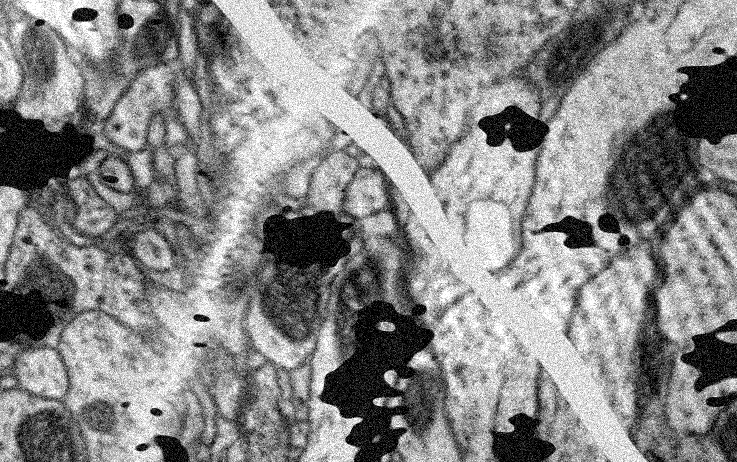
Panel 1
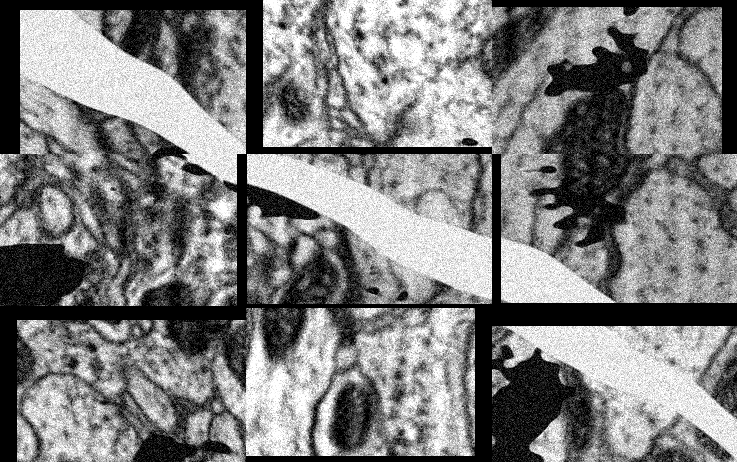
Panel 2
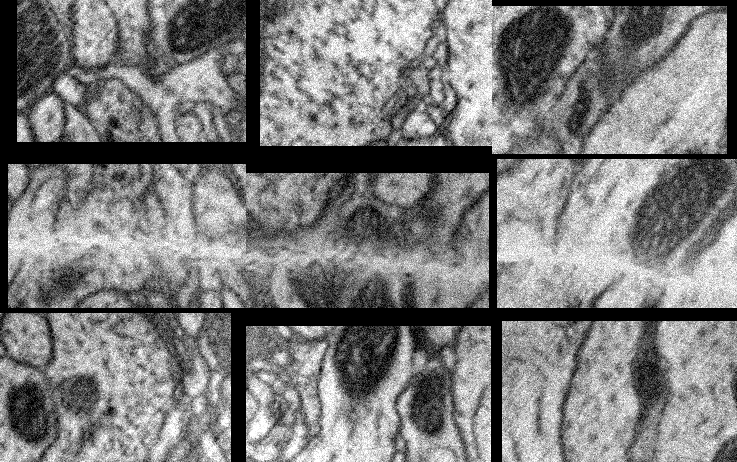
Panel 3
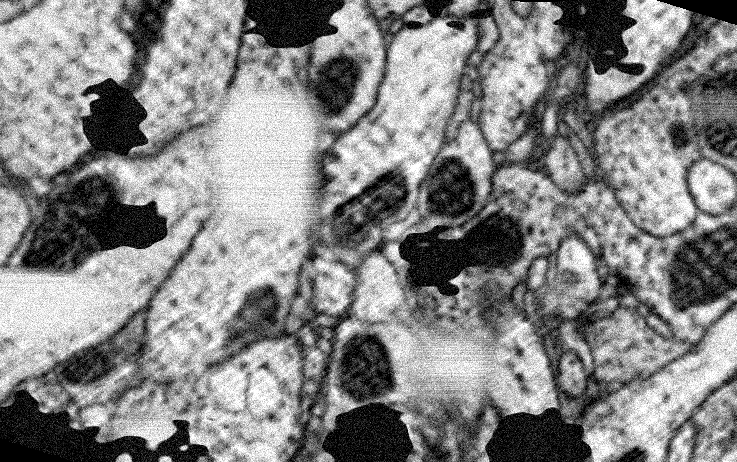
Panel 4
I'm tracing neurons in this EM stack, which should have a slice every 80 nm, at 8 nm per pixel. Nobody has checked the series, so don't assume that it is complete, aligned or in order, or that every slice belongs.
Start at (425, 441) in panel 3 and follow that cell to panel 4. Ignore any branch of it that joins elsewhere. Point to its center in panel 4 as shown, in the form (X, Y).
(349, 63)

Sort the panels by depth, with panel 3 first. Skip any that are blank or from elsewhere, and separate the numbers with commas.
3, 1, 2, 4

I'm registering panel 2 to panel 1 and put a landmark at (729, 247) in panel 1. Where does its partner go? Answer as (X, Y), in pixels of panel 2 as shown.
(675, 233)

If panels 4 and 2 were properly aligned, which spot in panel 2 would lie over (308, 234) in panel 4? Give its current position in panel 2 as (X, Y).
(356, 248)

